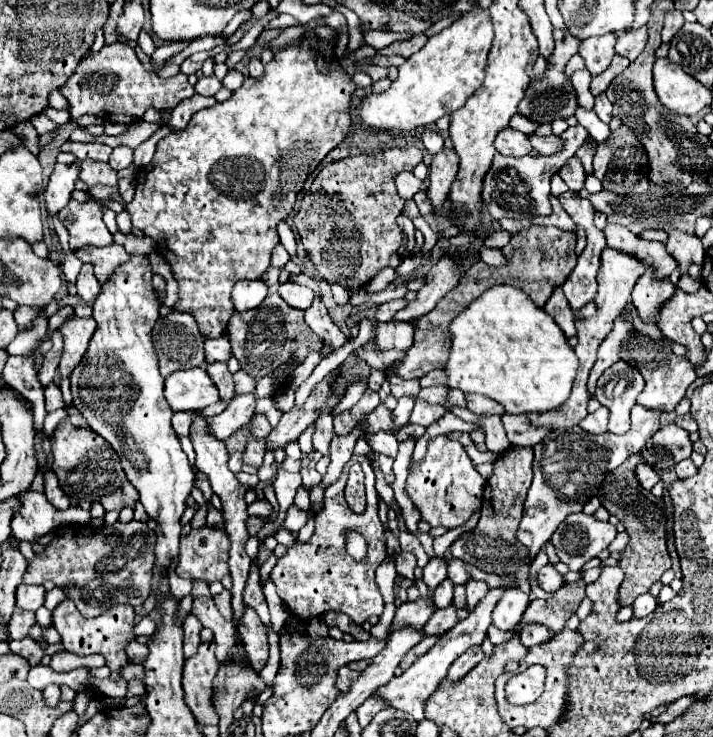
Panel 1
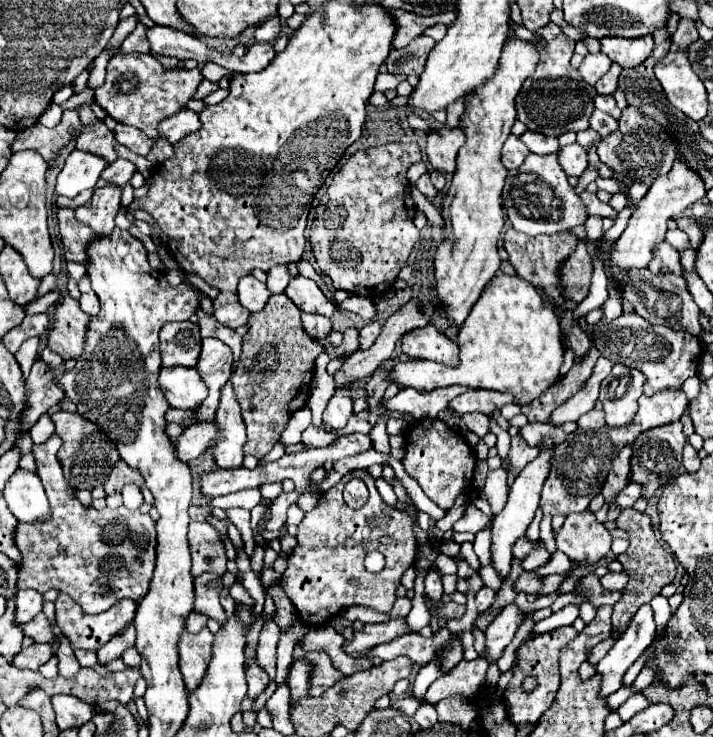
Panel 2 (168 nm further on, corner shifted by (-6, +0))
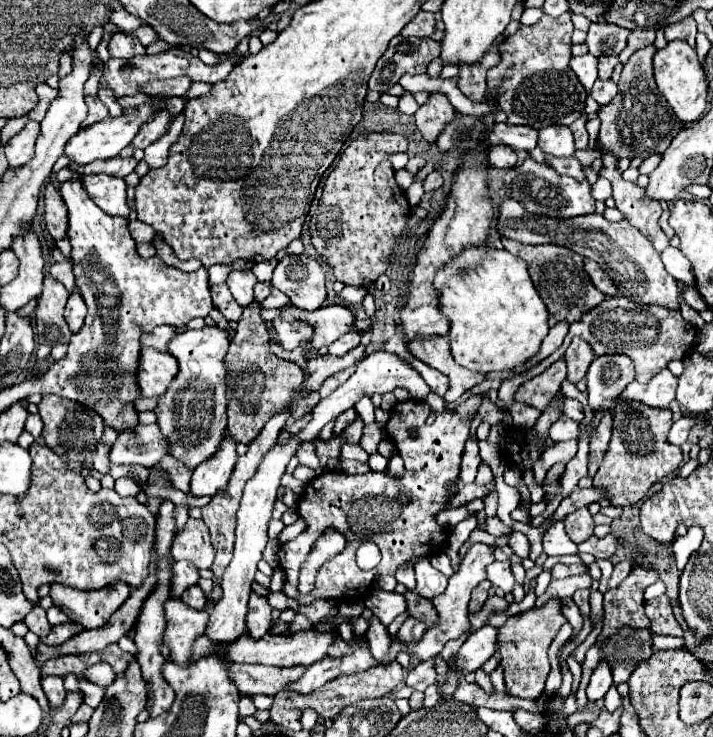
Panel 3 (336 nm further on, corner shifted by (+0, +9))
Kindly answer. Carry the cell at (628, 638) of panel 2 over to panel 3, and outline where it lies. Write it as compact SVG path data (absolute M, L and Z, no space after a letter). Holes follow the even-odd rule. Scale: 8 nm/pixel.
M601 660L601 664L597 666L597 670L593 672L593 676L591 676L591 680L589 680L587 698L589 698L589 700L601 700L611 686L613 686L611 666L609 666L609 662Z

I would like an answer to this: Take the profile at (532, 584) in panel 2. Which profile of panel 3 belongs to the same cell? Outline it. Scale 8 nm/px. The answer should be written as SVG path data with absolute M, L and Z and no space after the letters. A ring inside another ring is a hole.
M493 562L487 566L487 580L493 586L499 586L503 592L511 592L515 578L511 572L511 564L509 562Z

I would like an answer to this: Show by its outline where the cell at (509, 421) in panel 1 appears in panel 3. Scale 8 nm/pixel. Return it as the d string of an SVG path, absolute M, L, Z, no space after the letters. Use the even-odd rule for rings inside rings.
M561 416L553 426L551 426L551 438L555 442L559 440L573 440L579 436L579 424L567 416Z

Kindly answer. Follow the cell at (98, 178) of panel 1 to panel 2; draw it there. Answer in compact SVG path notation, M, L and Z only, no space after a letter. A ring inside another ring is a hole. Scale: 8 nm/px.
M99 121L95 127L83 127L83 133L77 139L77 149L85 151L85 153L93 153L97 157L103 157L107 163L115 161L115 147L117 141L113 137L113 133L105 127L103 121Z

